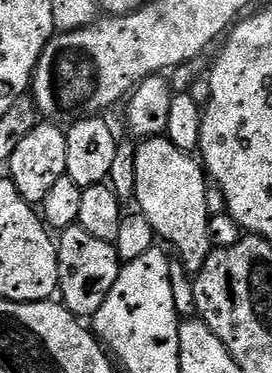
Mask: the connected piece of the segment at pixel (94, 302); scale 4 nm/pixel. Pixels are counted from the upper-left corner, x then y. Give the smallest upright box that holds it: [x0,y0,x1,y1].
[55,223,121,319]

